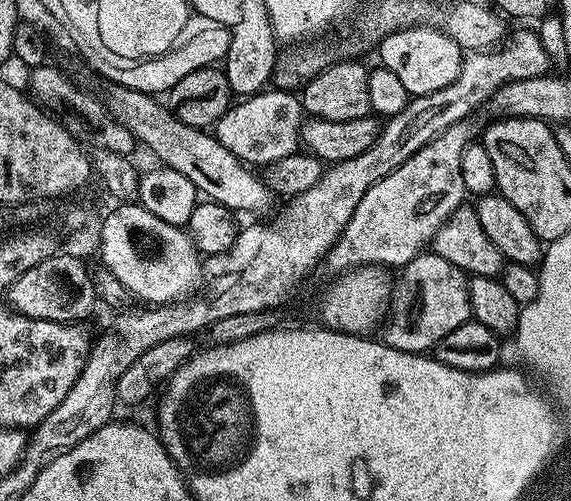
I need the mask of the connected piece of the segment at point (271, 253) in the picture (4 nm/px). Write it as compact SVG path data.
M535 30L519 32L512 40L504 39L494 48L468 51L457 78L453 78L445 90L408 99L405 110L382 125L379 136L373 146L365 150L365 154L332 163L321 179L309 186L309 190L286 201L287 209L272 224L247 228L244 232L242 229L225 258L204 263L201 278L205 280L205 300L189 300L185 304L170 302L150 307L149 312L129 312L117 317L99 340L94 341L83 373L69 394L65 394L61 406L57 406L53 414L30 429L27 447L23 449L17 464L18 471L23 471L22 483L31 484L33 478L37 478L37 474L41 474L41 470L53 462L53 458L65 454L65 450L73 450L77 442L85 442L89 434L112 423L114 416L111 415L117 409L117 378L121 378L121 374L125 374L125 370L129 370L129 366L133 366L133 362L137 362L145 350L157 346L157 342L163 342L165 338L196 334L201 328L208 329L221 319L286 305L287 299L298 290L299 283L318 264L326 261L345 226L349 226L349 218L353 218L353 210L357 210L357 202L365 198L365 190L369 190L369 186L397 170L401 162L417 154L421 146L425 146L444 129L470 117L471 110L482 100L483 103L488 101L502 84L546 76L549 66L550 57L545 54L542 40Z

